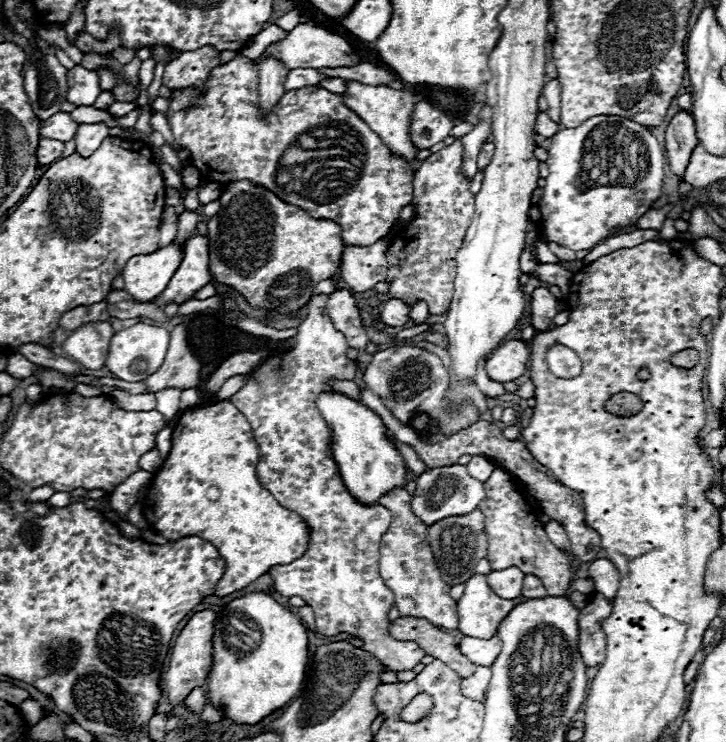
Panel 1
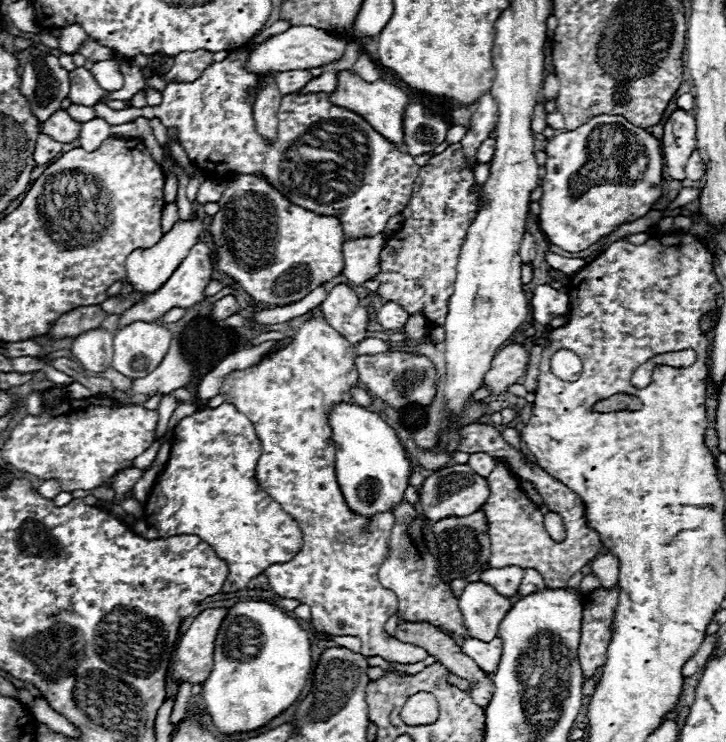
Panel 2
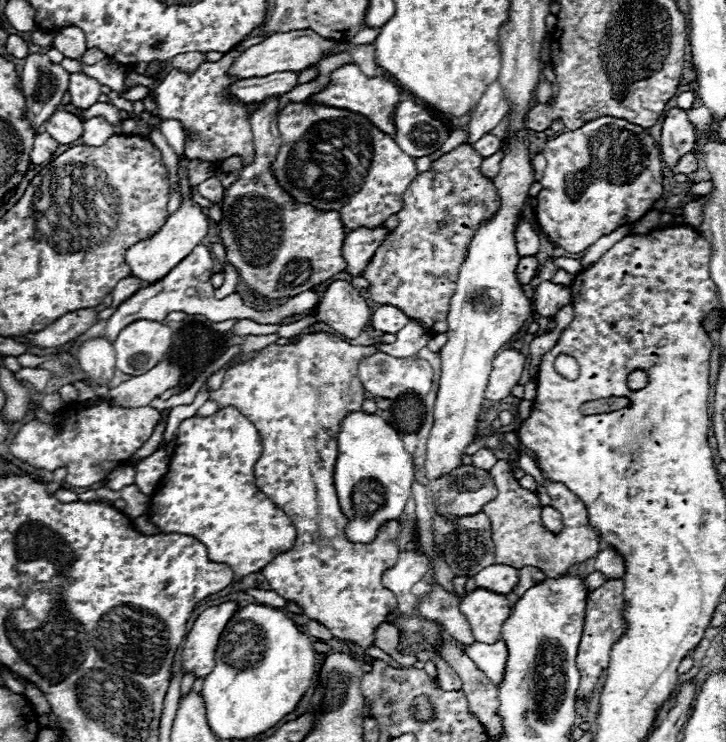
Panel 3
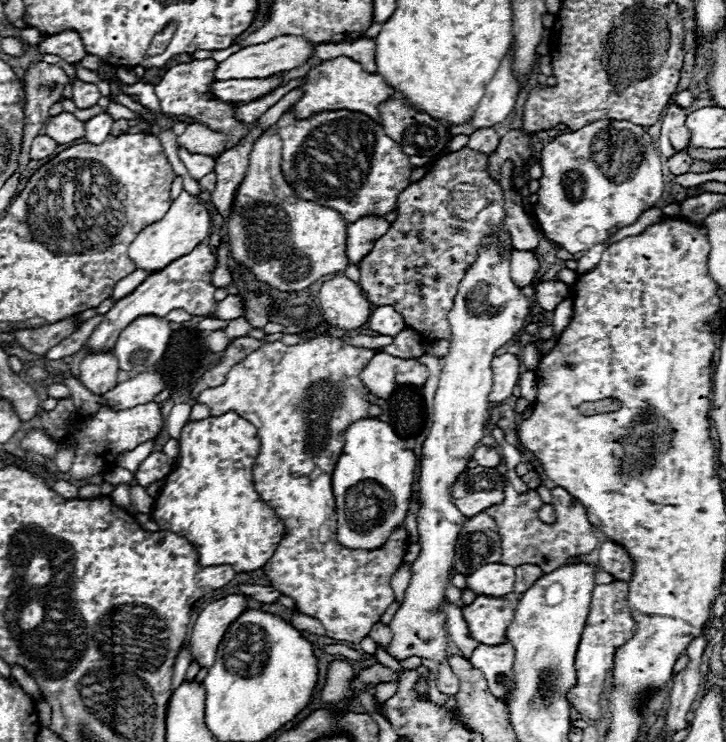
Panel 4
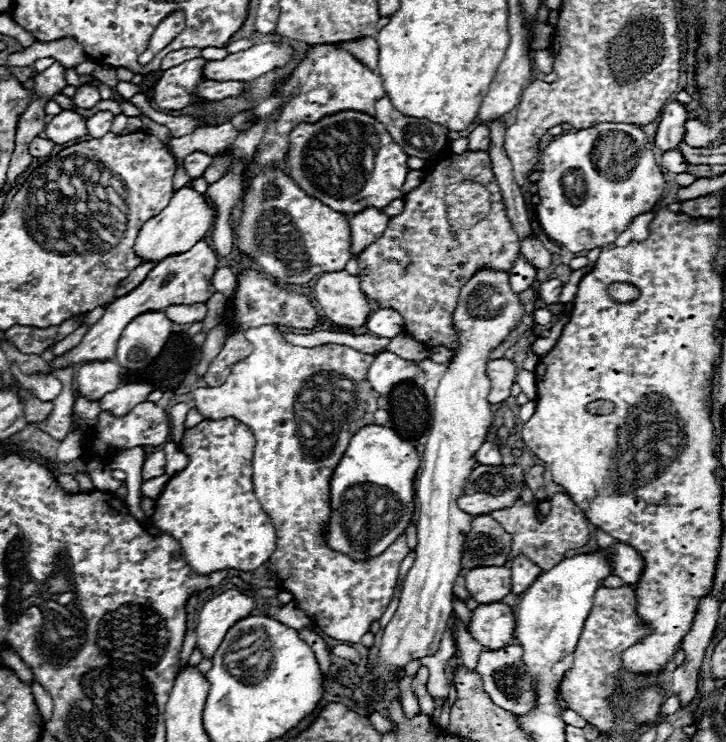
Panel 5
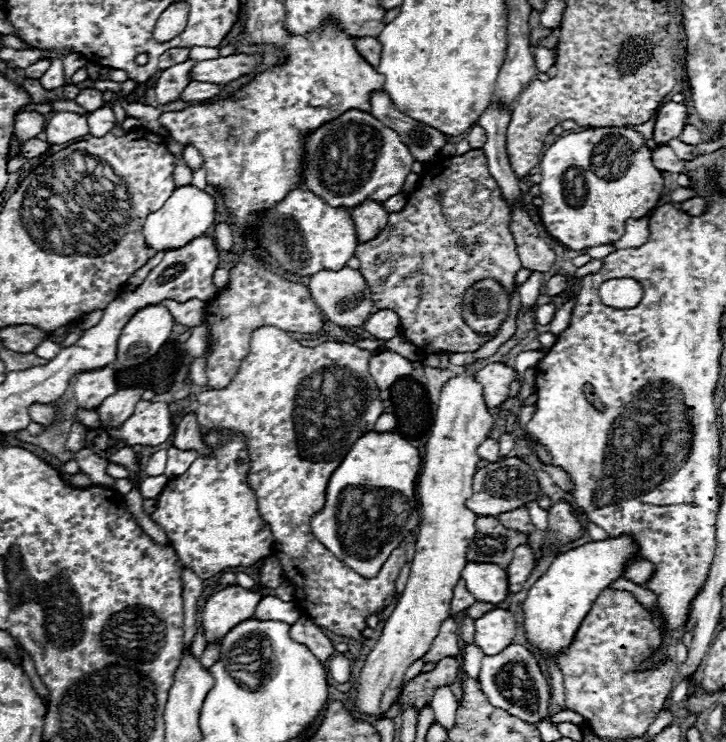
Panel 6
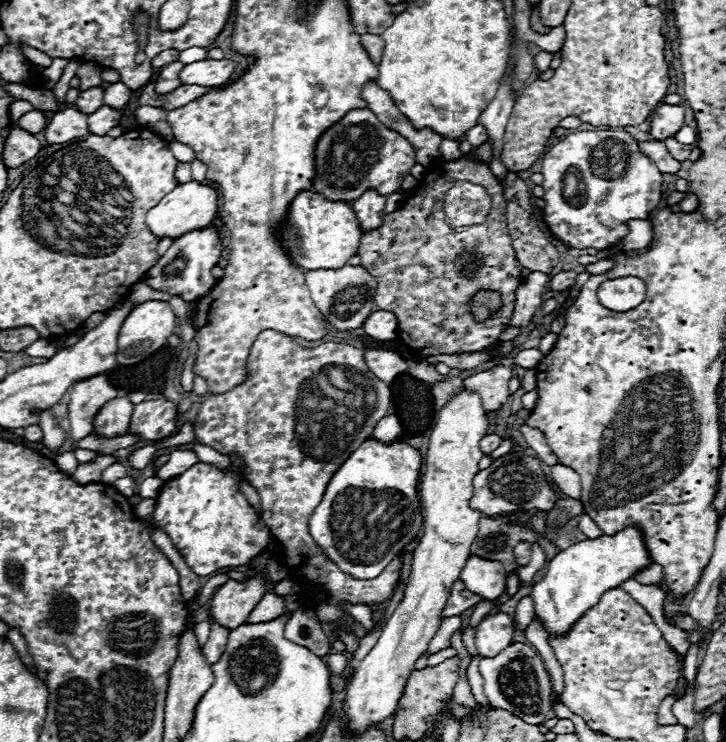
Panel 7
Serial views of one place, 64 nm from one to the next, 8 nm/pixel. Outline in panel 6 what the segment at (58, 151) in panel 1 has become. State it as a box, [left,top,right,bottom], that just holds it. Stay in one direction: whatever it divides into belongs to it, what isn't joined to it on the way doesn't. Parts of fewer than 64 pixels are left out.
[24,138,50,158]

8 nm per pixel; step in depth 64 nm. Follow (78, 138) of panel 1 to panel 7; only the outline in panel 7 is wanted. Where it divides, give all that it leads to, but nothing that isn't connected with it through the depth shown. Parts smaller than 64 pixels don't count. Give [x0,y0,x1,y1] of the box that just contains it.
[88,106,120,136]

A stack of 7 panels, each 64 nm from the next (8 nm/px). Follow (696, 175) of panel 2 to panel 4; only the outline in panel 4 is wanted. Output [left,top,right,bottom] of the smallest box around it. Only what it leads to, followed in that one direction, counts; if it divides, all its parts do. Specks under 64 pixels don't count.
[666,152,692,176]

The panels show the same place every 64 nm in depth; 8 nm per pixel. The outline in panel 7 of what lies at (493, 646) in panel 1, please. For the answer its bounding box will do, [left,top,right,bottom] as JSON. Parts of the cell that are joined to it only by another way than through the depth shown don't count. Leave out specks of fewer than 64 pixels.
[480,642,552,726]

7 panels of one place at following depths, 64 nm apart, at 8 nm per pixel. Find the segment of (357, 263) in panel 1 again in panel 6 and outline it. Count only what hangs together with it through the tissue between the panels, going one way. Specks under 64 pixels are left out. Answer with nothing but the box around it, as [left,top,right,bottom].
[350,200,388,244]

